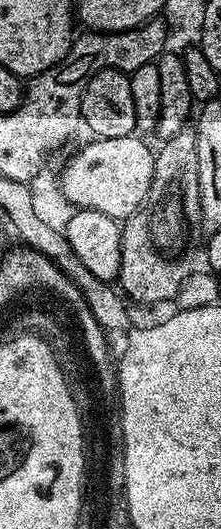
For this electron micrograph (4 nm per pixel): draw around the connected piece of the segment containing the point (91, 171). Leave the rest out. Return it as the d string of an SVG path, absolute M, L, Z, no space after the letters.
M132 133L125 137L109 137L101 139L92 138L92 143L87 143L63 167L63 176L59 183L63 186L63 195L79 209L100 211L109 217L120 221L127 218L145 201L149 193L149 185L153 181L153 165L155 164L155 151L147 148L147 143L138 134Z

